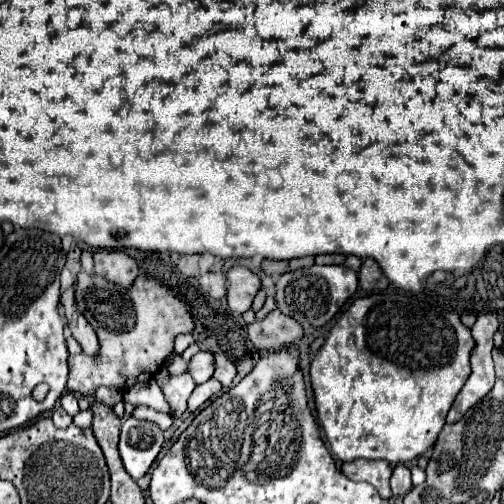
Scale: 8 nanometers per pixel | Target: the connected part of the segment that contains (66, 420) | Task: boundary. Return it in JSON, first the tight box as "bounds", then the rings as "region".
{"bounds":[52,406,72,430],"region":[[[56,406],[54,412],[52,412],[52,422],[54,422],[56,428],[62,428],[64,430],[64,428],[68,428],[72,424],[72,416],[68,416],[62,406]]]}

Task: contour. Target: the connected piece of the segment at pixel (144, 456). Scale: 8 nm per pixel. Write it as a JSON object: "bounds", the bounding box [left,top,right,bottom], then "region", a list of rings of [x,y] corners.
{"bounds":[120,418,162,480],"region":[[[126,418],[120,430],[120,458],[126,472],[140,480],[162,448],[162,430],[146,420]]]}

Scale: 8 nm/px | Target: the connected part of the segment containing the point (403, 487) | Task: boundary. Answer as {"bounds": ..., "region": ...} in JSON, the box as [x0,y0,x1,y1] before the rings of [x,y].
{"bounds":[390,464,412,496],"region":[[[402,464],[402,466],[394,468],[392,478],[390,478],[390,488],[392,488],[392,496],[404,496],[412,488],[408,466]]]}

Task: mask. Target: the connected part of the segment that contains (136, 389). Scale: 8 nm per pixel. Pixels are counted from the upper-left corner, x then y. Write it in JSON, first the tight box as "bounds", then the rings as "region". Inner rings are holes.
{"bounds":[124,380,170,412],"region":[[[148,380],[144,384],[136,384],[132,386],[128,392],[124,392],[124,400],[134,404],[134,406],[150,406],[150,408],[156,408],[160,412],[170,412],[168,408],[168,402],[164,400],[164,394],[158,386],[156,380]]]}

